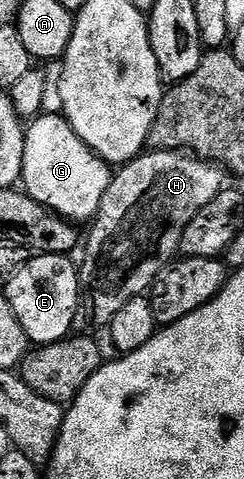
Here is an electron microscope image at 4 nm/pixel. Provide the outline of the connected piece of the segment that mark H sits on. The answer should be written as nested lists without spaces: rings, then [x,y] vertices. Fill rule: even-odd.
[[[152,150],[151,152],[141,154],[140,157],[135,158],[133,162],[123,163],[122,168],[117,169],[115,173],[113,173],[110,188],[106,188],[106,196],[102,196],[100,212],[91,223],[90,229],[92,229],[92,231],[86,234],[86,245],[83,247],[83,250],[85,249],[84,263],[81,261],[78,266],[80,271],[82,306],[86,314],[88,310],[90,317],[97,318],[97,320],[101,322],[101,327],[107,328],[114,320],[116,313],[122,309],[124,305],[130,304],[130,300],[147,295],[156,283],[156,277],[177,257],[182,234],[186,232],[186,224],[190,224],[190,220],[194,220],[194,216],[198,216],[198,212],[202,212],[202,208],[206,208],[206,204],[210,204],[210,200],[214,200],[214,196],[218,196],[220,191],[225,189],[226,182],[224,182],[224,177],[226,177],[225,171],[221,169],[217,163],[205,162],[202,158],[178,150]]]

